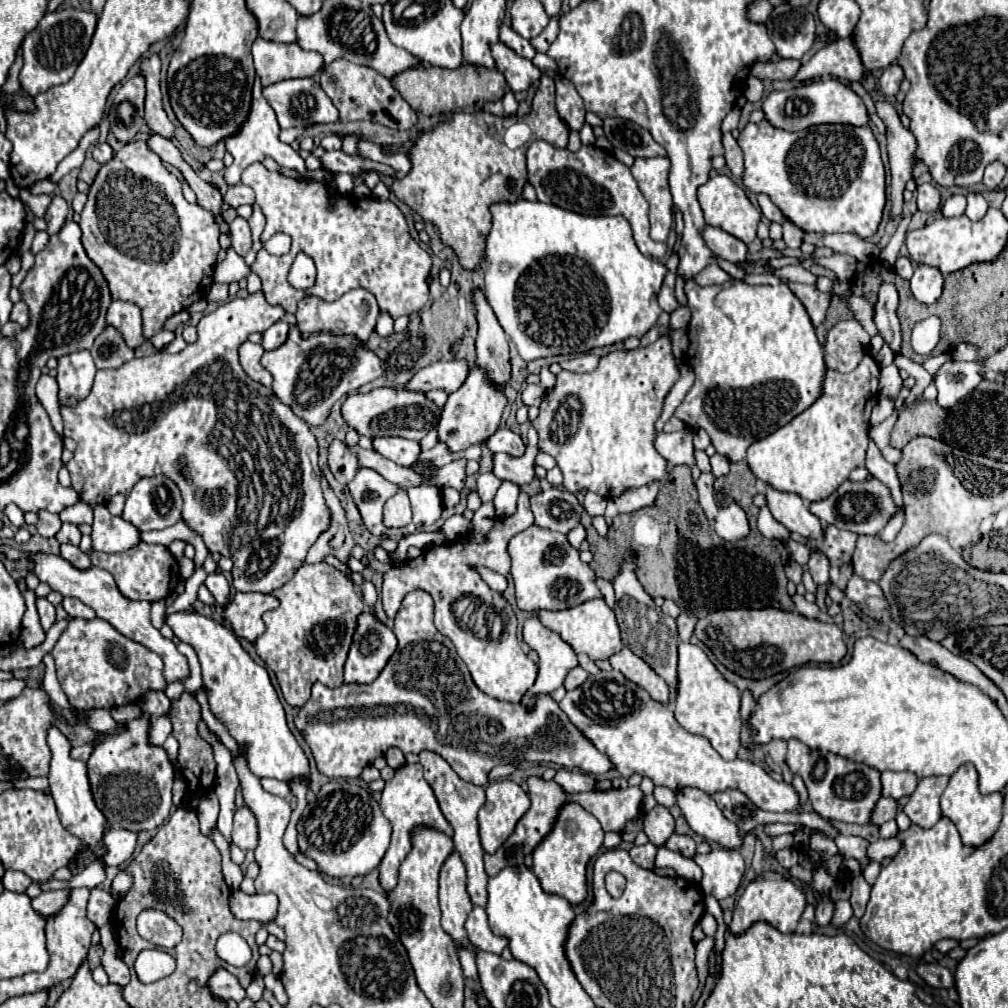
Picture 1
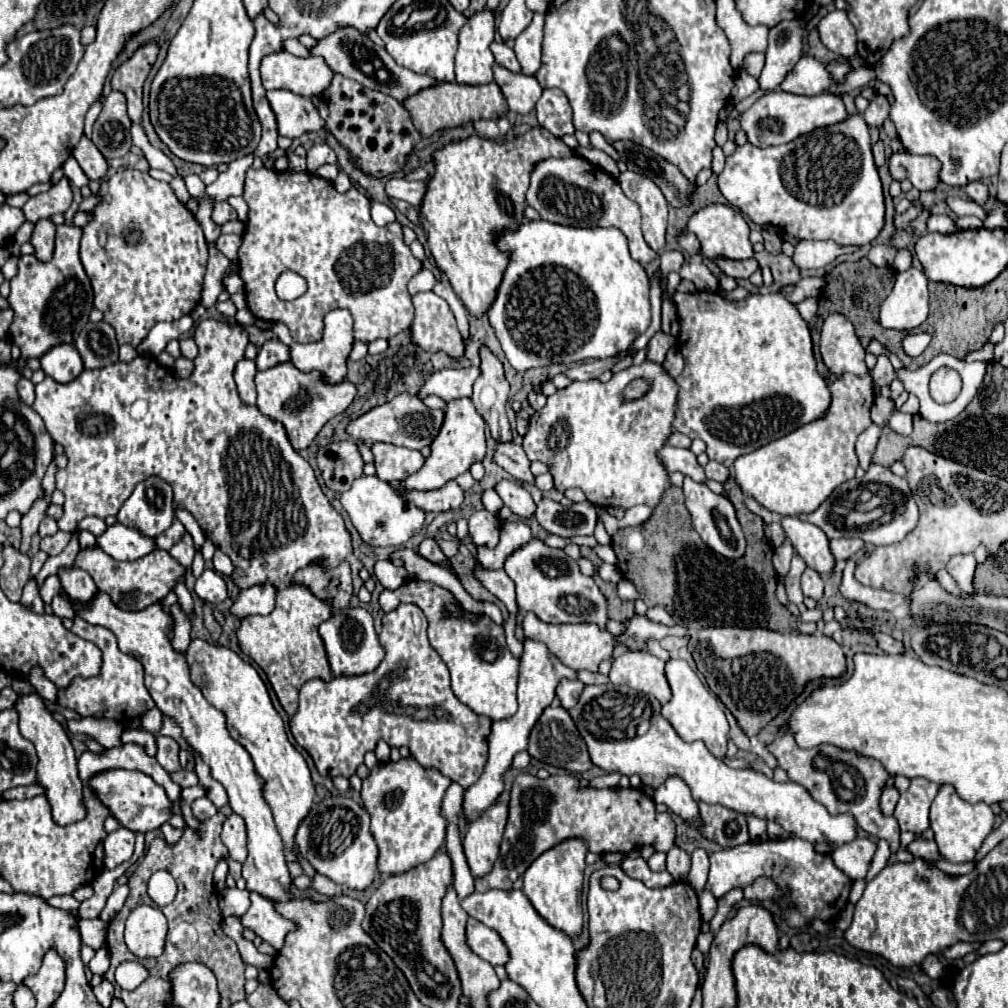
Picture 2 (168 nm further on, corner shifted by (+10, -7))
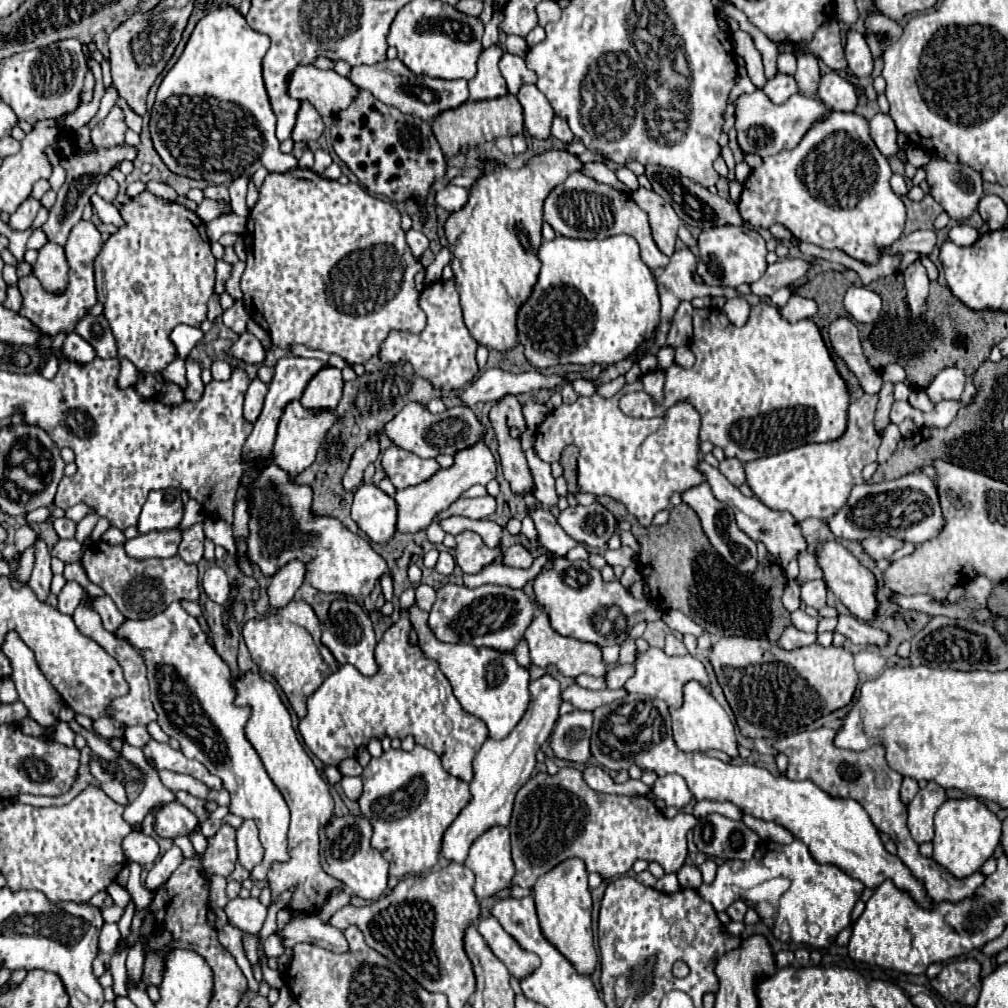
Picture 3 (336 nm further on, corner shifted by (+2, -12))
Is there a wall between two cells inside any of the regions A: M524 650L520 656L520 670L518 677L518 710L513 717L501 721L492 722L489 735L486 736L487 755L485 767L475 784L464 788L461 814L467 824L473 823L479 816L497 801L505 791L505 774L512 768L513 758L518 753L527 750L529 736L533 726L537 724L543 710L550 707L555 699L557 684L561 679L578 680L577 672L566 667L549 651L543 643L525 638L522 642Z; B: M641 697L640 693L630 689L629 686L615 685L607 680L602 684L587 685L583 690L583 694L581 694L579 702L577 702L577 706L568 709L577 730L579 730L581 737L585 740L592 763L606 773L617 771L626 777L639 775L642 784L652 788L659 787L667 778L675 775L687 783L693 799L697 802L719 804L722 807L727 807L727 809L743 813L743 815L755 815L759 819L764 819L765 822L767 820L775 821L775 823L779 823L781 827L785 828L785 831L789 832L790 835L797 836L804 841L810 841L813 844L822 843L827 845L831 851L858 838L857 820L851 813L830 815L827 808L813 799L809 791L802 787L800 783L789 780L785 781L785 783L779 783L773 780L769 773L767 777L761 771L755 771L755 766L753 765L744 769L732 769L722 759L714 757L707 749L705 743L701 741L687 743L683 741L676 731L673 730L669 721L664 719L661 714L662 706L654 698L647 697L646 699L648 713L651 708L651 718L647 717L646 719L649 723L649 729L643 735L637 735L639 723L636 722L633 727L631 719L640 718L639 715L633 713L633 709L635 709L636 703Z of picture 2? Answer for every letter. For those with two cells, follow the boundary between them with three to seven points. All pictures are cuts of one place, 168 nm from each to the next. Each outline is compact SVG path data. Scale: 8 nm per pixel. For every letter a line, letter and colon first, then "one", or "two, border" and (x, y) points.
A: one
B: one

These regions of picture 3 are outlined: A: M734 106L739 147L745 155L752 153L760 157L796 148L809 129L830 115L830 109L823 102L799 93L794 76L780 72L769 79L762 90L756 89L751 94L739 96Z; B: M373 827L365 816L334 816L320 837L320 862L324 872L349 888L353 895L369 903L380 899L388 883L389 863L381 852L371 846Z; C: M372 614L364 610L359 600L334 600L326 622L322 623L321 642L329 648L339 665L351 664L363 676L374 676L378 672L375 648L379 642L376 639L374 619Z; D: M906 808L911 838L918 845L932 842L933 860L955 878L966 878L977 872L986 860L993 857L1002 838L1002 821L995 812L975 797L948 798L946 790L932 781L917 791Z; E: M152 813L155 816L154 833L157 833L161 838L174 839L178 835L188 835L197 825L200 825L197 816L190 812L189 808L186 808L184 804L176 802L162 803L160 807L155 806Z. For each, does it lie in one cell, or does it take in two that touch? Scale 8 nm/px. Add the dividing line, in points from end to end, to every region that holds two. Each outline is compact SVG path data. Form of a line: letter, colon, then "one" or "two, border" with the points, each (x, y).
A: two, border (763, 89), (762, 91), (775, 103), (780, 103), (793, 93), (798, 93)
B: one
C: one
D: two, border (947, 797), (934, 813), (934, 836), (932, 841)
E: one

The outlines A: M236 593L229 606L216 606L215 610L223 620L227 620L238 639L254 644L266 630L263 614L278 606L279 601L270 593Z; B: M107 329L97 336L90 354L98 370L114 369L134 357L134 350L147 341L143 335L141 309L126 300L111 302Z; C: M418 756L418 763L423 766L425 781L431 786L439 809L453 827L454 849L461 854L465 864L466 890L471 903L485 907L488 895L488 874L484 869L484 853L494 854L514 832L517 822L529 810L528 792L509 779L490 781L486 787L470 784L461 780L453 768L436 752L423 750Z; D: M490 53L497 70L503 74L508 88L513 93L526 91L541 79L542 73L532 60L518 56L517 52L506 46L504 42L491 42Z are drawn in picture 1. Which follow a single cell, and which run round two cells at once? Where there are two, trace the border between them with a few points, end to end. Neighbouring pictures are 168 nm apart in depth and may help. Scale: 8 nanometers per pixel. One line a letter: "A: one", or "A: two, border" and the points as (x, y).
A: one
B: two, border (108, 326), (113, 327), (123, 342), (133, 350)
C: two, border (484, 787), (485, 800), (477, 812), (478, 836), (484, 852)
D: one

